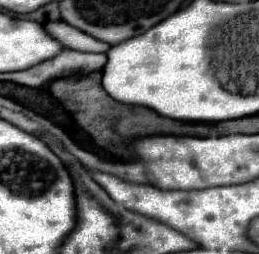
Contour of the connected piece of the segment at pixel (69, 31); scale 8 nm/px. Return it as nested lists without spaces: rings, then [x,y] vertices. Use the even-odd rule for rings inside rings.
[[[48,21],[48,23],[44,23],[44,31],[48,35],[54,35],[54,39],[58,39],[58,43],[62,43],[62,47],[66,47],[66,49],[90,51],[90,53],[106,53],[110,49],[108,43],[86,35],[86,33],[78,31],[76,27],[66,25],[64,21]]]

